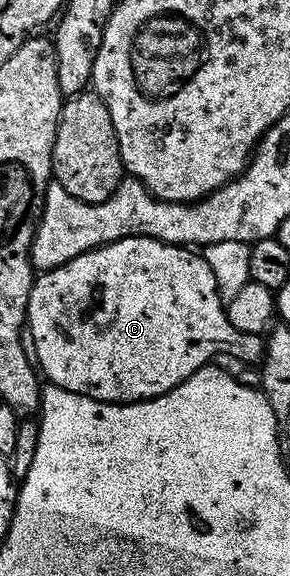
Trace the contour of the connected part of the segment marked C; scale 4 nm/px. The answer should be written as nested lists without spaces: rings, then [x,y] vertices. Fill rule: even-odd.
[[[125,237],[102,245],[98,249],[89,249],[86,253],[76,255],[76,259],[68,259],[68,263],[57,265],[55,269],[39,272],[34,279],[34,286],[26,308],[25,328],[30,329],[33,342],[36,343],[37,368],[47,382],[64,391],[72,391],[76,395],[91,397],[97,401],[147,401],[153,397],[172,391],[180,383],[198,372],[214,353],[214,349],[230,349],[232,356],[243,366],[257,366],[262,360],[264,341],[257,333],[242,333],[226,317],[226,306],[218,294],[216,275],[212,275],[212,267],[202,258],[201,252],[190,247],[170,245],[166,241],[157,241],[151,237]]]

